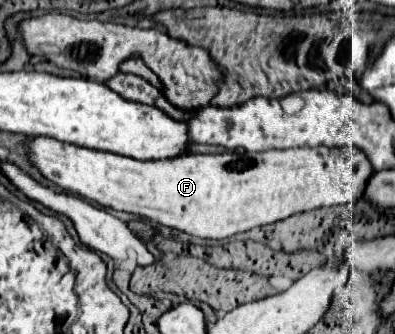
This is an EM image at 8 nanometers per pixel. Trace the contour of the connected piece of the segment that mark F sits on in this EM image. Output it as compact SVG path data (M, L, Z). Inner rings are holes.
M29 136L25 142L23 142L23 148L27 150L27 158L29 162L53 184L57 184L59 188L63 188L65 192L69 194L77 194L81 198L87 198L91 202L97 202L99 206L105 206L105 208L113 208L113 210L121 210L121 212L129 212L129 214L137 214L137 216L143 216L143 218L149 218L153 222L159 222L163 226L169 226L169 228L175 228L179 232L187 232L191 236L199 236L199 238L229 238L237 232L245 232L245 230L251 230L255 226L265 226L265 224L273 224L277 220L283 218L283 212L287 212L287 216L291 214L297 214L297 212L307 212L307 210L313 210L313 208L321 208L321 206L331 206L331 204L345 204L345 202L355 202L363 188L365 188L365 182L367 182L367 176L373 174L373 168L367 160L367 156L355 148L355 146L343 146L343 148L325 148L325 146L317 146L317 148L289 148L289 150L267 150L264 152L257 152L251 156L243 150L239 152L223 152L223 154L183 154L183 156L177 156L175 160L131 160L129 156L119 156L119 154L113 154L113 152L103 152L103 150L87 150L87 148L81 148L81 146L75 146L75 144L67 144L67 142L61 142L61 140L55 140L55 138L49 138L49 136Z

